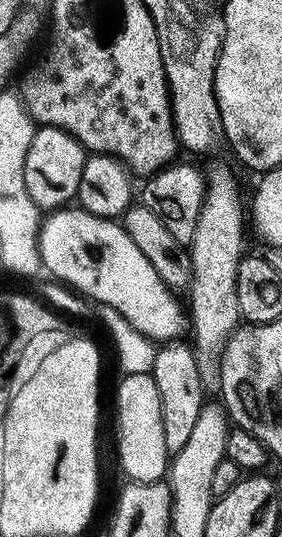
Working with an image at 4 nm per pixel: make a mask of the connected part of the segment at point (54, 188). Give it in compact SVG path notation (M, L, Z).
M36 127L33 134L33 142L29 144L29 154L25 156L25 188L29 190L29 198L41 210L58 210L70 205L76 199L78 186L81 183L81 174L85 169L88 151L77 138L73 138L65 130L60 128Z

